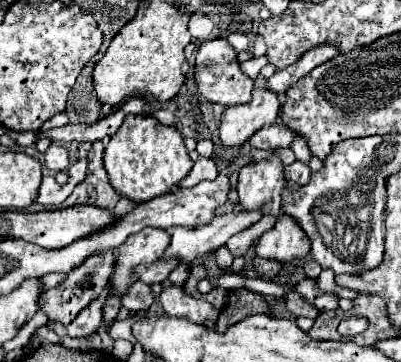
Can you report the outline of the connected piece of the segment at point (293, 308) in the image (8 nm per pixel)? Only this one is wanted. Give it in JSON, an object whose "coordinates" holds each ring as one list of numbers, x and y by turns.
{"coordinates":[[291,291,291,293,285,297,285,305,287,305,287,309,289,309,295,317,311,317,311,319,315,319,315,317,321,313,315,305,303,303,301,297,297,295,297,291]]}

